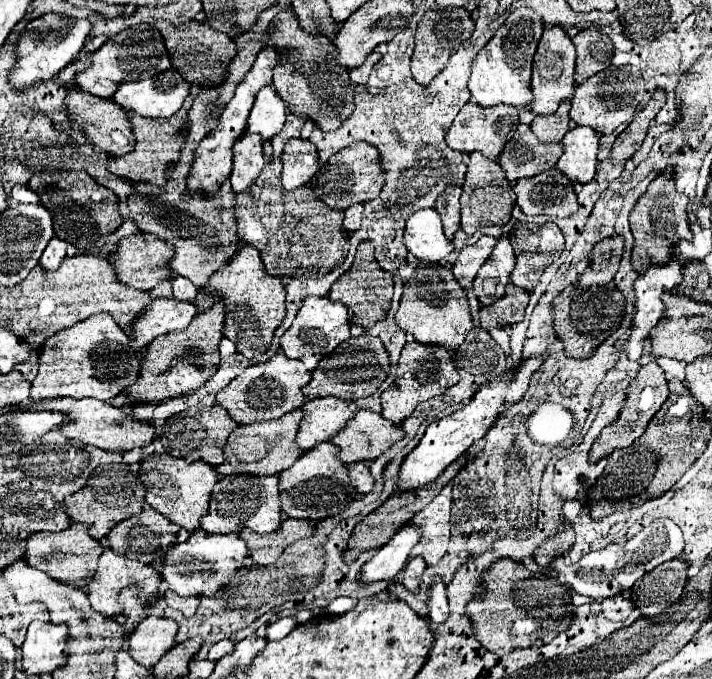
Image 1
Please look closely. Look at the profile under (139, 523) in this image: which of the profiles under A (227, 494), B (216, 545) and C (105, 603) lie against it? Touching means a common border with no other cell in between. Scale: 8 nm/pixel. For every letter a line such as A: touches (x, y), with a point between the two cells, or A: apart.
A: apart
B: touches (166, 550)
C: touches (127, 557)

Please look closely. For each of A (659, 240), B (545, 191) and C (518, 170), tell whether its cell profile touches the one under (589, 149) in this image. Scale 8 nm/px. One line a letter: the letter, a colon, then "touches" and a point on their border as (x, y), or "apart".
A: apart
B: touches (564, 174)
C: touches (560, 154)

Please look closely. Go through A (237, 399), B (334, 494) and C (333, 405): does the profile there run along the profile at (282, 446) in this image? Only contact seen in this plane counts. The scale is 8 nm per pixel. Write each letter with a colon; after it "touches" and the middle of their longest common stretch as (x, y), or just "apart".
A: touches (269, 419)
B: touches (291, 465)
C: touches (296, 432)

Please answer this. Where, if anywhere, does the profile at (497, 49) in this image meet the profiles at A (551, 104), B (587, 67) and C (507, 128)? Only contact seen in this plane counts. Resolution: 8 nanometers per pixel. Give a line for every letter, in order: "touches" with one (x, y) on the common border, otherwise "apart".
A: touches (530, 73)
B: apart
C: touches (494, 105)

